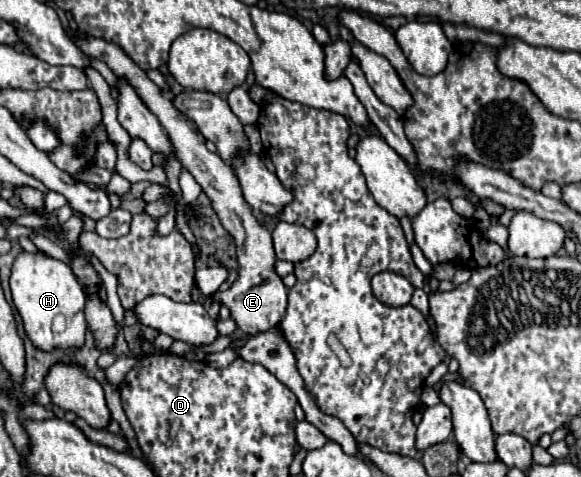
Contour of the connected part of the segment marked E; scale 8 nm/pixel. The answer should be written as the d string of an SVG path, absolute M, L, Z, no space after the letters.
M88 34L74 36L74 42L84 54L106 62L116 76L126 78L138 90L144 104L150 108L152 114L156 114L162 128L166 130L166 134L168 134L168 138L170 138L170 142L172 142L172 146L176 150L176 156L180 158L182 166L200 184L204 194L210 198L212 208L218 214L222 226L234 236L236 252L238 252L238 278L228 290L210 294L210 300L220 302L222 306L226 306L230 310L230 314L232 314L232 320L238 324L238 330L244 332L246 336L254 336L254 334L268 332L270 328L274 328L280 322L280 318L284 318L284 314L286 314L288 288L284 286L282 278L274 272L276 254L274 254L274 246L272 246L272 234L254 216L252 208L244 200L242 190L240 190L240 182L236 182L236 174L232 174L230 164L226 164L216 152L210 152L204 146L206 140L196 130L194 122L190 118L186 118L184 114L180 114L180 110L176 110L172 106L172 100L162 96L162 90L144 74L144 70L140 70L140 66L136 66L128 58L128 54L124 54L124 50L120 50L120 46L116 46L112 42L106 42L102 38L92 38Z

